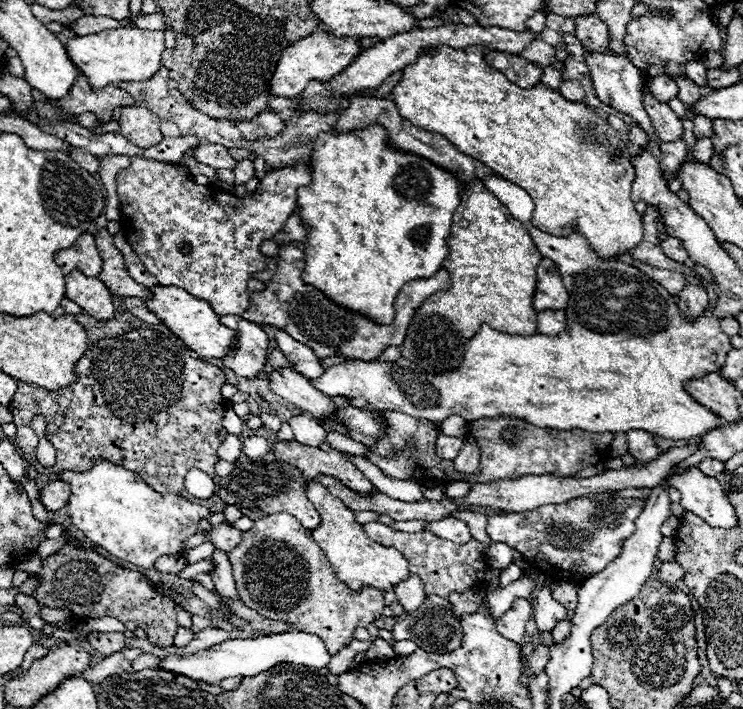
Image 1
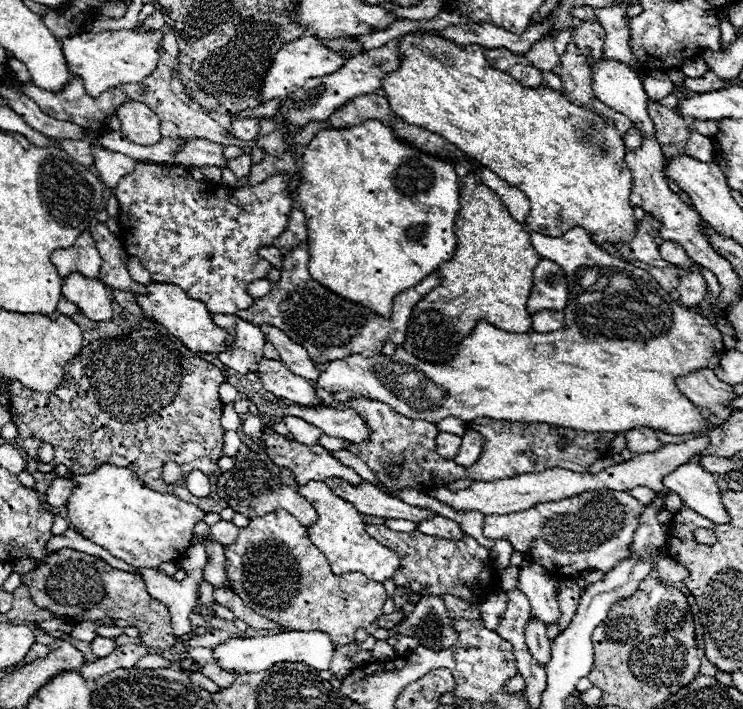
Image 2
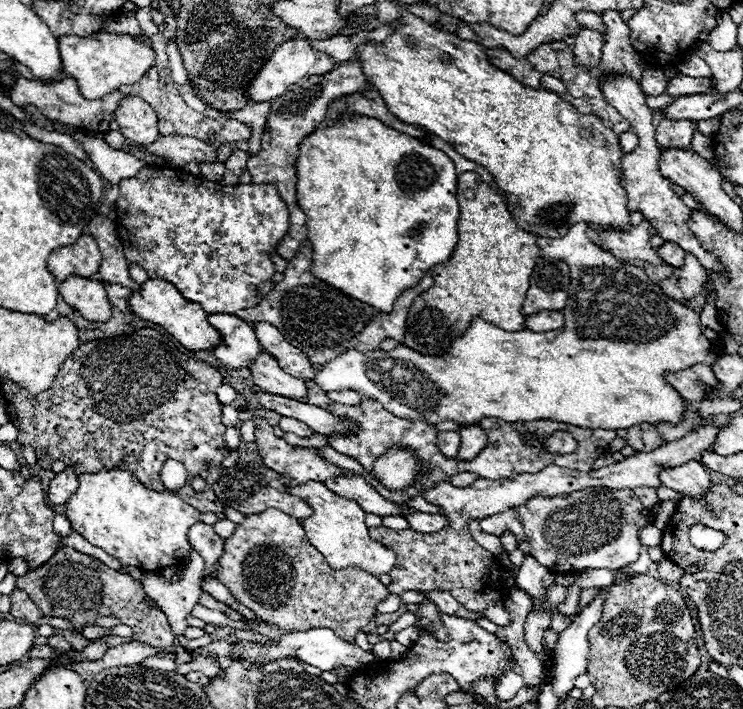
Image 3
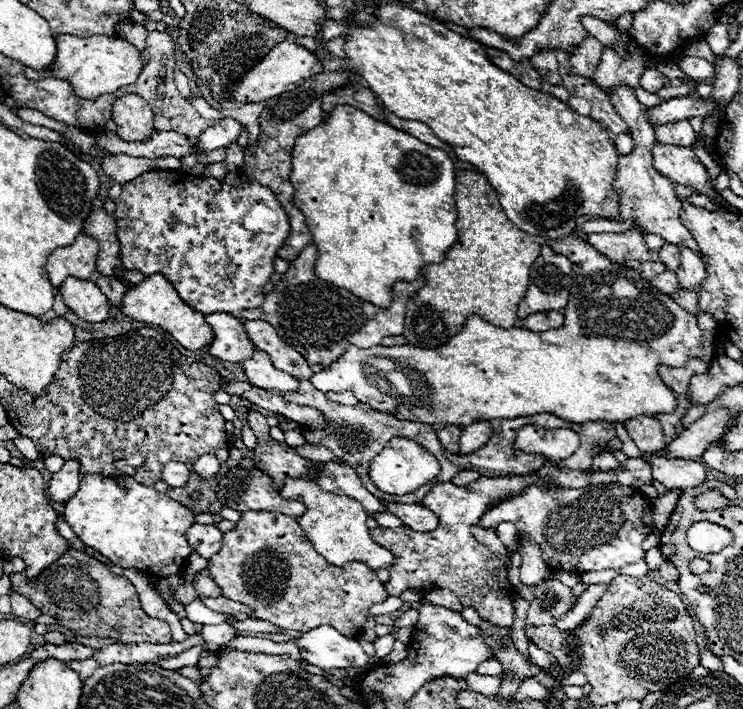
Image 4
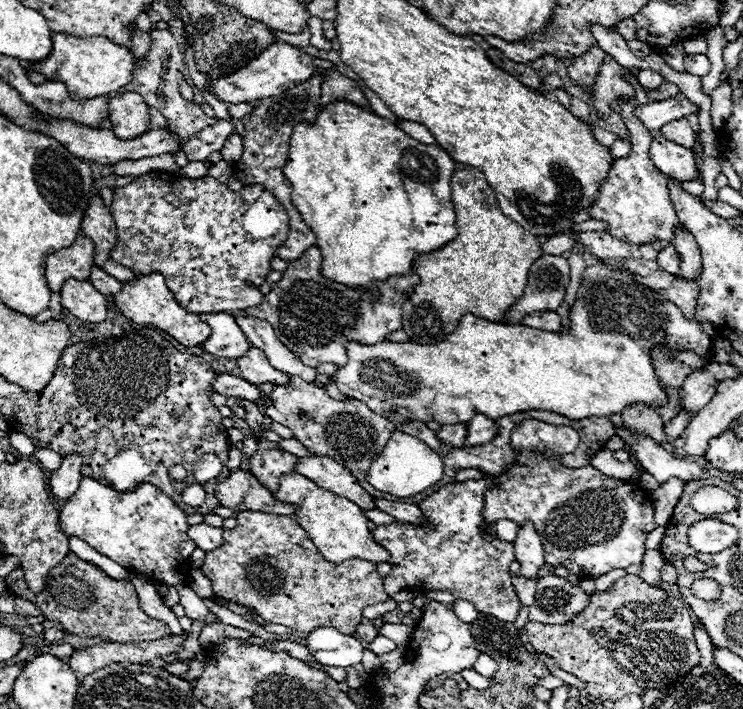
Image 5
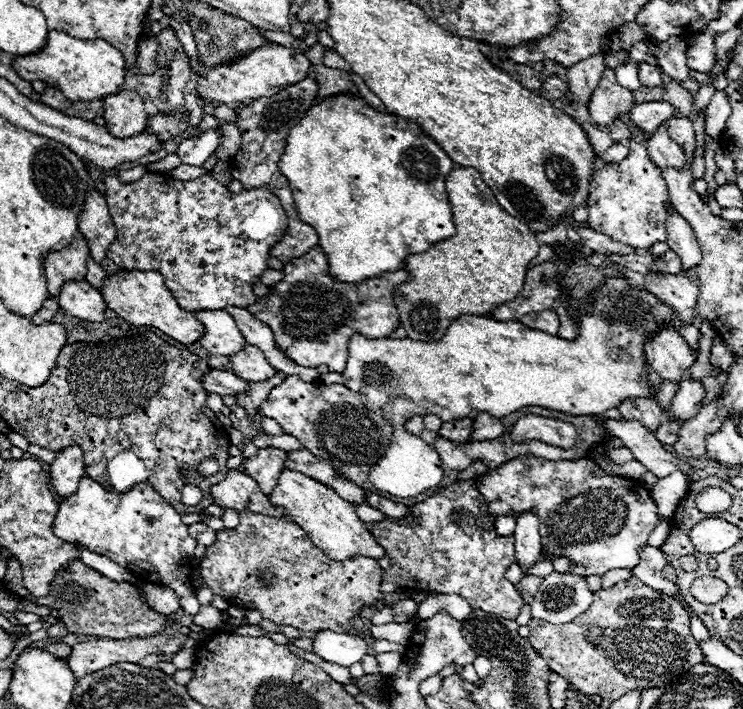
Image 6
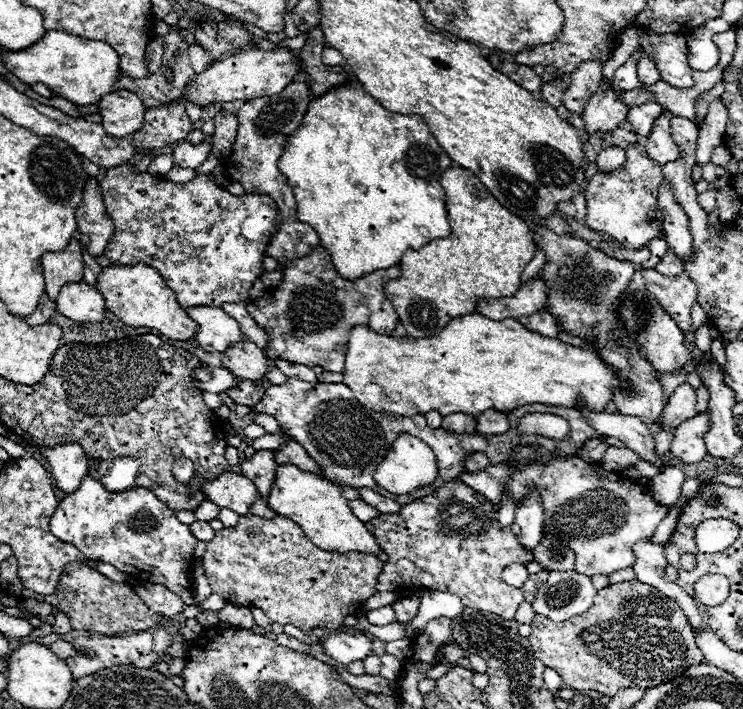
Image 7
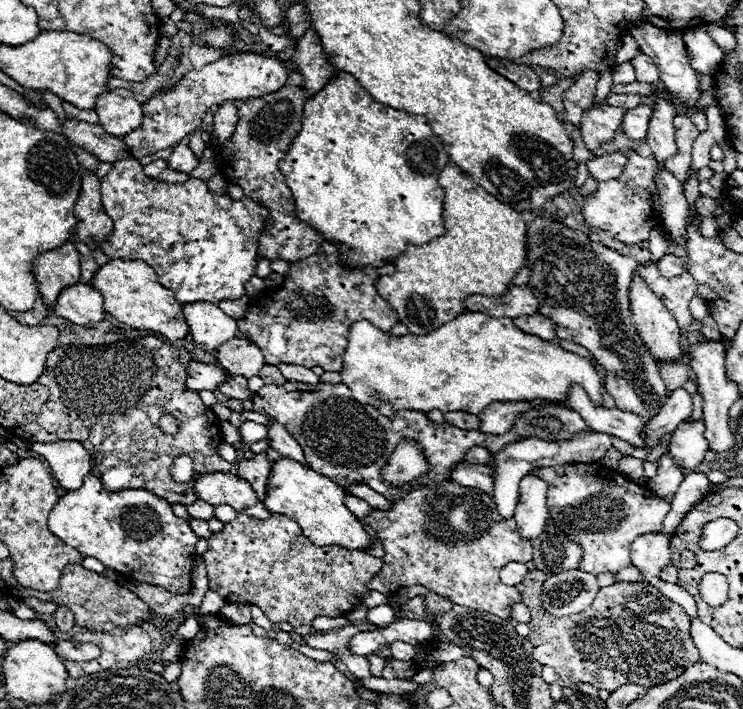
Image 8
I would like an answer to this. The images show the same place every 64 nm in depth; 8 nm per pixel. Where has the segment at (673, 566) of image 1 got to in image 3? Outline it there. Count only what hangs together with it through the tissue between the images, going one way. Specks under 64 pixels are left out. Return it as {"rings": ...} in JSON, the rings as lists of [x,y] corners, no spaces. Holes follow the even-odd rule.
{"rings":[[[666,558],[658,563],[658,573],[661,579],[668,580],[668,582],[678,582],[684,576],[684,570]]]}

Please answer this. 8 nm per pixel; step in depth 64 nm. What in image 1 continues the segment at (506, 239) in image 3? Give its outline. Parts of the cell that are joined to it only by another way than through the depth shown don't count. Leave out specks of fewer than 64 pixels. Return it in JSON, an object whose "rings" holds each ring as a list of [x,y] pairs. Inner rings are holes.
{"rings":[[[474,180],[460,194],[448,248],[448,260],[444,260],[442,268],[450,272],[452,288],[432,294],[422,304],[400,346],[402,358],[412,360],[428,374],[458,368],[464,358],[464,344],[476,336],[484,322],[506,334],[532,336],[538,332],[538,312],[532,300],[536,292],[536,268],[542,256],[526,226],[516,220],[480,180]]]}

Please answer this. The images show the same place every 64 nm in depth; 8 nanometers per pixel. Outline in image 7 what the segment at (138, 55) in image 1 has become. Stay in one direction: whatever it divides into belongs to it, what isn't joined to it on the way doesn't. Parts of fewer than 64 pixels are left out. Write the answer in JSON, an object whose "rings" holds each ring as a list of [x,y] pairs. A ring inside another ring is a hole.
{"rings":[[[48,30],[34,46],[22,52],[8,52],[2,54],[4,66],[20,78],[24,84],[32,86],[36,82],[46,84],[52,92],[60,94],[62,98],[74,104],[96,104],[102,94],[114,92],[112,86],[120,78],[120,58],[110,48],[110,44],[102,40],[88,40],[74,34]]]}

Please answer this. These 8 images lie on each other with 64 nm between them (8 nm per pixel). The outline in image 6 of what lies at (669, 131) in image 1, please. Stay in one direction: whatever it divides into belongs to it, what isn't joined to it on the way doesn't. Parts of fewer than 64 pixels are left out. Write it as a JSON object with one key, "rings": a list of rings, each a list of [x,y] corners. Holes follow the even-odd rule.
{"rings":[[[672,118],[668,120],[668,136],[680,144],[688,156],[688,166],[692,162],[694,156],[694,148],[696,148],[696,140],[694,140],[694,130],[692,130],[692,120],[690,118]]]}

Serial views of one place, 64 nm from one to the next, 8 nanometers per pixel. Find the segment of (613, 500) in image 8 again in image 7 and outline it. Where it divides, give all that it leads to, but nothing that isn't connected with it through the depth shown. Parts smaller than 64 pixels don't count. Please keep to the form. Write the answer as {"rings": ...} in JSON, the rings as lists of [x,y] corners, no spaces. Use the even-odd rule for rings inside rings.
{"rings":[[[558,458],[552,460],[548,464],[528,464],[520,470],[516,470],[510,464],[498,464],[498,466],[486,466],[482,472],[476,474],[460,474],[460,480],[464,484],[468,484],[470,488],[474,488],[476,492],[480,492],[482,496],[488,498],[488,502],[492,502],[496,508],[500,504],[502,492],[508,490],[512,500],[516,504],[522,504],[526,500],[526,496],[530,494],[530,484],[534,484],[538,488],[540,500],[542,500],[542,508],[544,508],[544,534],[546,536],[554,536],[558,538],[564,546],[572,548],[576,554],[576,564],[574,570],[586,576],[594,576],[594,574],[610,574],[614,570],[622,570],[634,564],[634,550],[632,546],[638,540],[650,538],[652,532],[656,530],[656,526],[664,520],[664,516],[668,514],[668,508],[660,506],[658,502],[654,502],[654,498],[650,496],[648,488],[640,486],[638,482],[630,480],[628,476],[620,474],[620,472],[608,472],[604,470],[600,464],[588,464],[580,458]]]}

